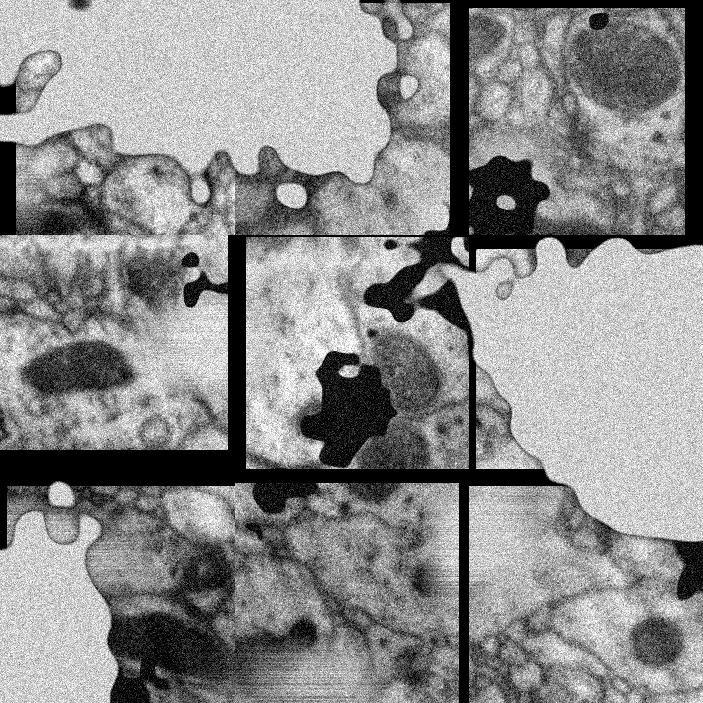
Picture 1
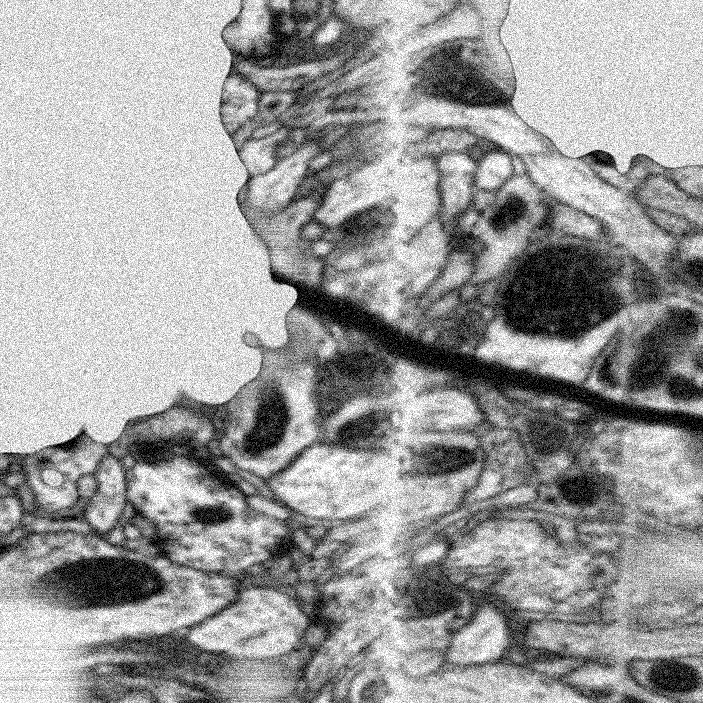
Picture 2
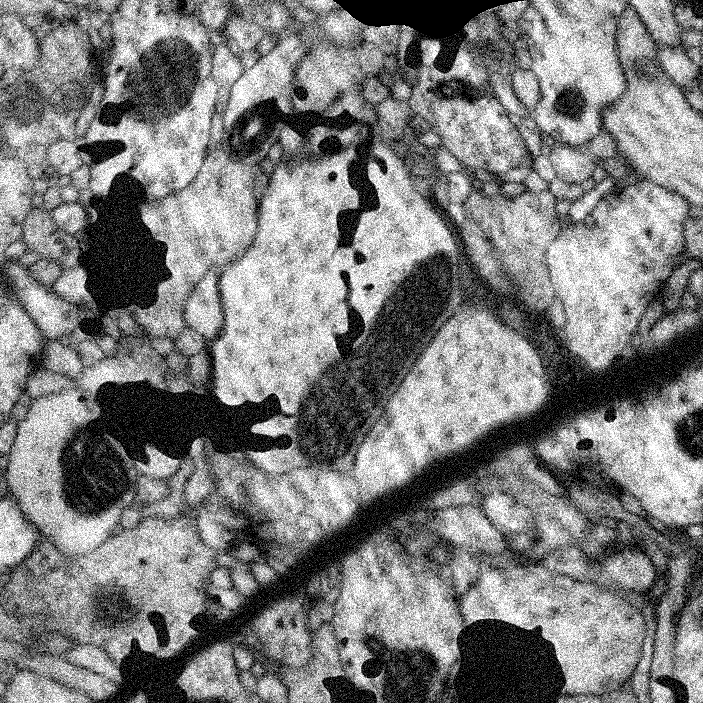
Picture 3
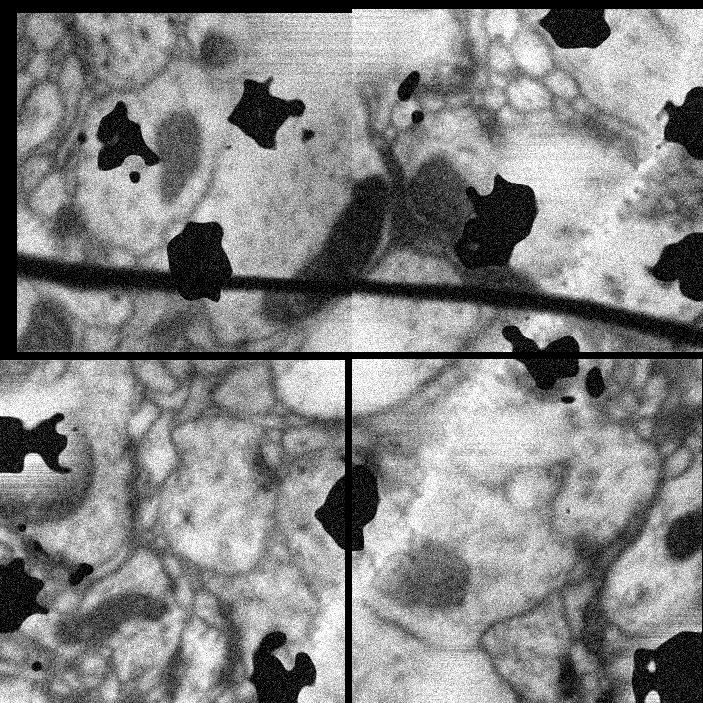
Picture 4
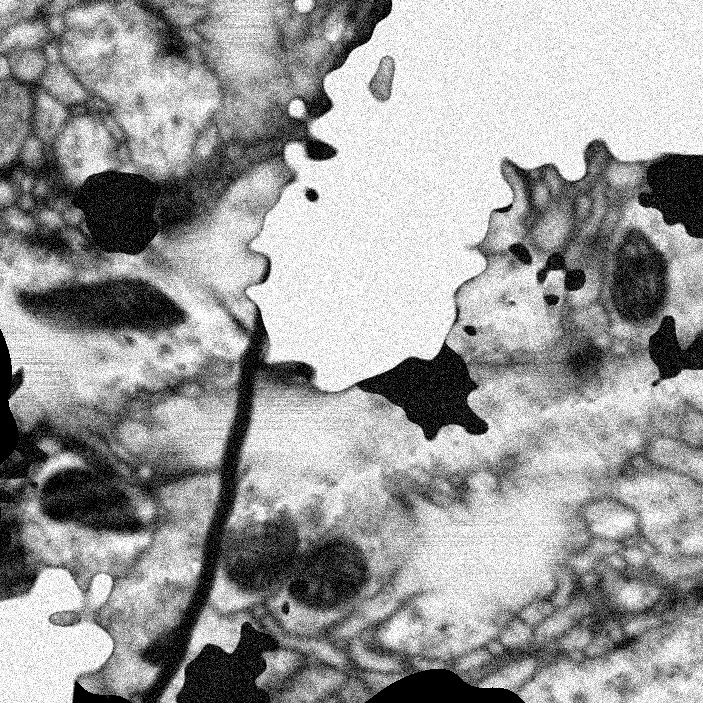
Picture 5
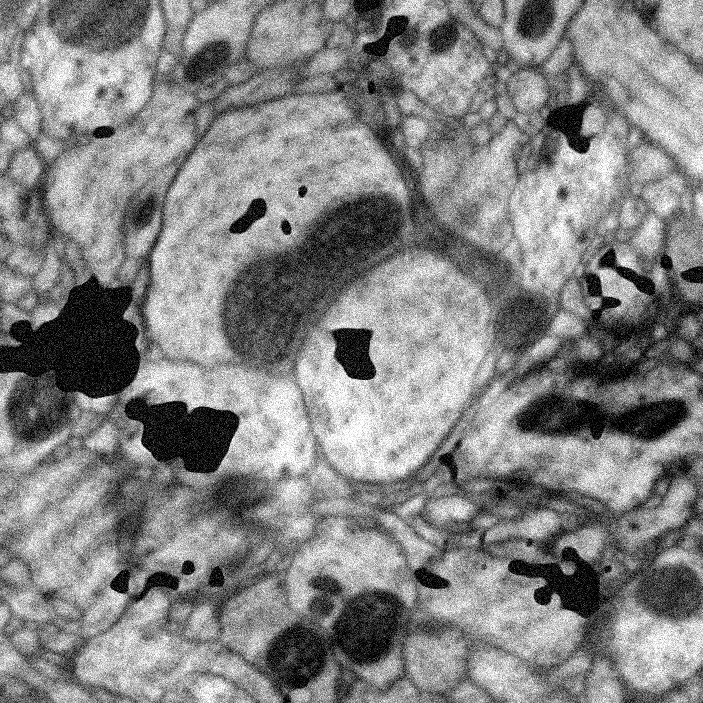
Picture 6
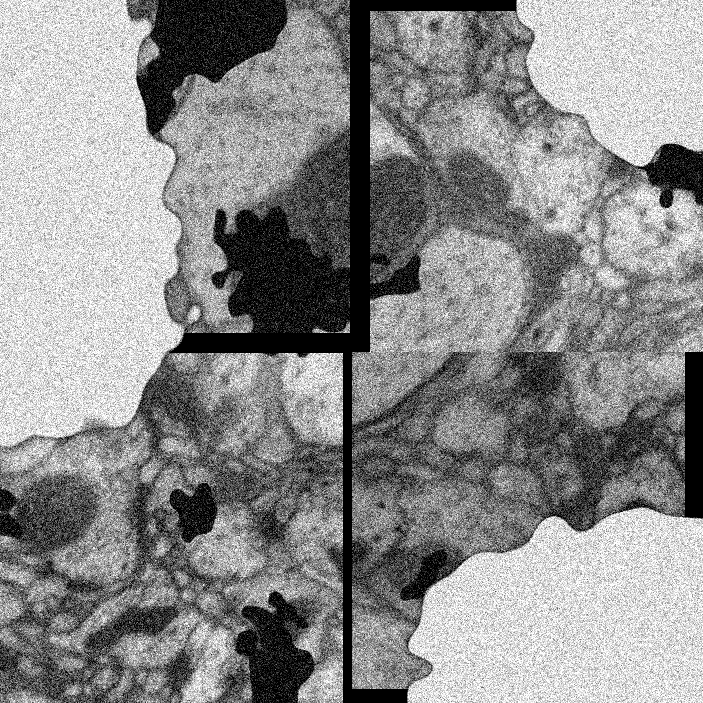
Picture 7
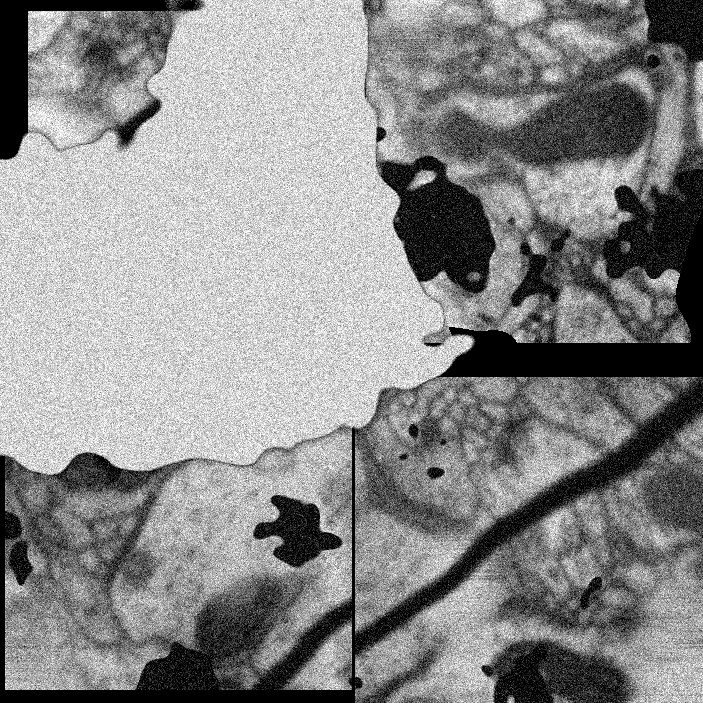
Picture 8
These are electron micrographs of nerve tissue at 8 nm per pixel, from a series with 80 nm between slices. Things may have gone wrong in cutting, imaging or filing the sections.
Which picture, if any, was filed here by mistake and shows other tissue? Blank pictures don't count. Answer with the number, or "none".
2

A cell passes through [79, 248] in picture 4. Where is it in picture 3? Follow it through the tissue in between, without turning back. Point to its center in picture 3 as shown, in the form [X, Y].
[55, 316]

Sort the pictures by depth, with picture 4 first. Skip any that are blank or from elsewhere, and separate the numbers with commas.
4, 7, 3, 6, 5, 8, 1

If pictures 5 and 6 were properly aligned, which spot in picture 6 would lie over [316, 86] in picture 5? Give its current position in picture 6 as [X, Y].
[427, 187]

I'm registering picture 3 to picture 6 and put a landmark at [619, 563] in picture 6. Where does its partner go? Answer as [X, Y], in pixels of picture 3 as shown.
[671, 587]

